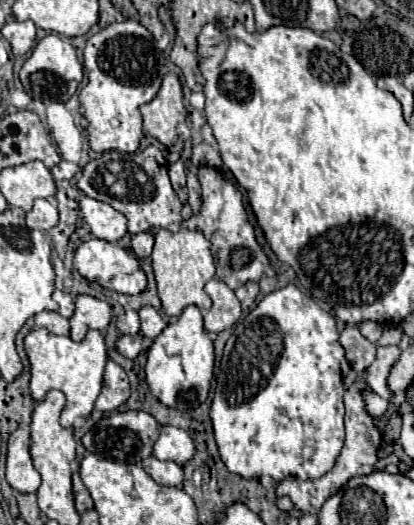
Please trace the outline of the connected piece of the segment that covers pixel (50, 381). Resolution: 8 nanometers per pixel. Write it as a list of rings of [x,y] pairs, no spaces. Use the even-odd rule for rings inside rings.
[[[44,328],[32,330],[24,338],[24,350],[30,362],[30,394],[34,400],[42,400],[48,390],[56,388],[66,396],[66,408],[62,410],[60,424],[72,428],[78,416],[90,416],[94,402],[102,388],[102,374],[106,366],[106,344],[100,330],[90,330],[82,342],[74,342],[70,336],[58,336]]]

